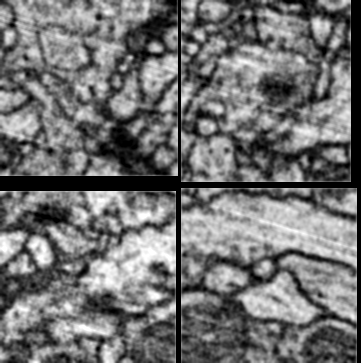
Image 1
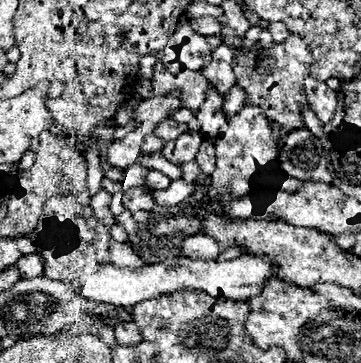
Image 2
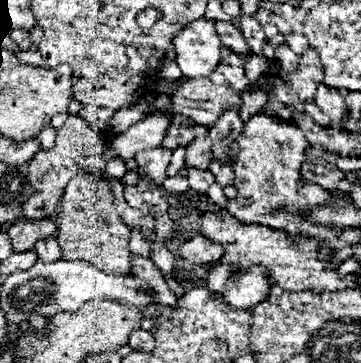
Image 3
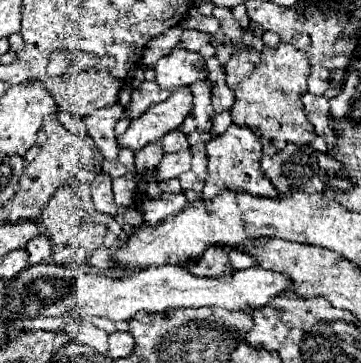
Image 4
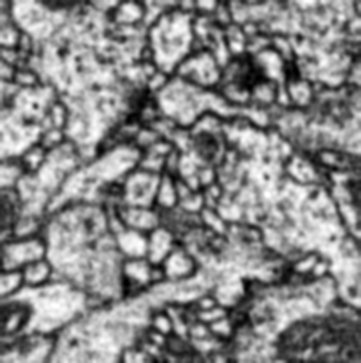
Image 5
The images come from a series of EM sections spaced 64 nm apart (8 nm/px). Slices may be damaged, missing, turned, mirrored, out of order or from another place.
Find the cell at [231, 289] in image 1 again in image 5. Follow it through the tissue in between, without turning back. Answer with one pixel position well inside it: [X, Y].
[176, 265]

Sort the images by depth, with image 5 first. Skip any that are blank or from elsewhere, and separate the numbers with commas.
5, 3, 2, 4, 1

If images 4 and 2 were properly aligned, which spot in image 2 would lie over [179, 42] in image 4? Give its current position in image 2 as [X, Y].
[183, 29]

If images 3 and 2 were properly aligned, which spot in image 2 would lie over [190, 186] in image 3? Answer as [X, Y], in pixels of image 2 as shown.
[176, 180]

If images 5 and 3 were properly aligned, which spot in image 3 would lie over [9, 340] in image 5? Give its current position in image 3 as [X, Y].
[20, 322]

